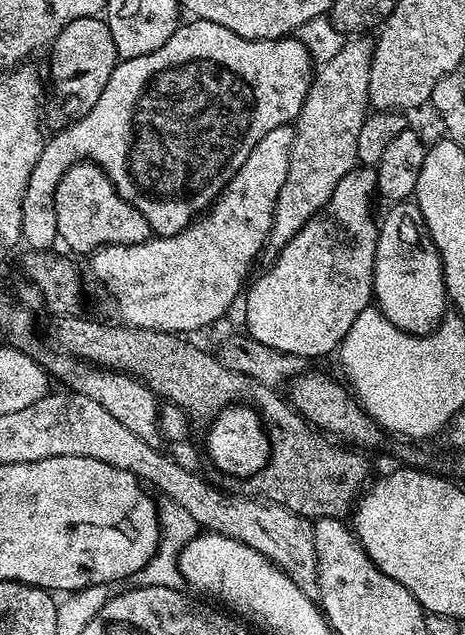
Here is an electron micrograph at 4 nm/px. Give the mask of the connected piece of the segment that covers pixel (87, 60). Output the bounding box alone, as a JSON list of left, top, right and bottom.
[49,16,121,119]

